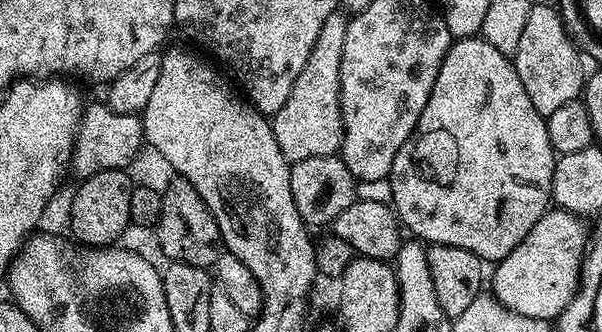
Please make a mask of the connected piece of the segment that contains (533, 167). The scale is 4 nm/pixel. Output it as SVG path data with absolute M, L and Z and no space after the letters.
M480 36L459 38L450 45L447 56L439 68L439 76L435 76L435 88L431 88L427 108L423 108L423 116L419 116L419 124L415 124L415 132L407 140L407 144L399 148L399 156L395 156L395 164L388 176L391 186L391 205L397 211L402 227L408 233L410 230L413 233L410 235L414 239L435 246L463 248L486 263L496 264L509 255L511 248L515 248L515 244L519 244L519 240L523 240L523 236L527 236L527 232L531 232L531 228L535 228L537 221L545 215L546 210L550 209L553 196L553 173L557 160L558 155L547 136L547 119L539 112L535 112L531 99L523 89L523 80L519 80L519 72L515 72L512 58L503 56L503 52L497 51Z

